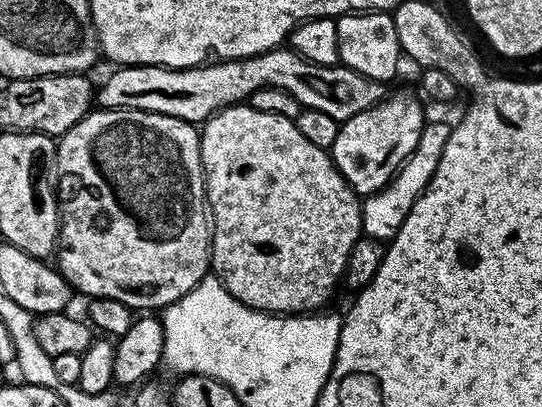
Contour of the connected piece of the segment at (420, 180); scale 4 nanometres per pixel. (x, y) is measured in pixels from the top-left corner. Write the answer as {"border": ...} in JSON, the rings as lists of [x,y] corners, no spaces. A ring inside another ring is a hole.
{"border":[[[429,121],[422,128],[422,136],[418,136],[414,152],[402,163],[391,180],[381,190],[363,199],[360,215],[362,230],[367,237],[390,240],[398,232],[398,228],[402,228],[406,216],[410,216],[410,208],[414,208],[418,196],[430,184],[434,168],[438,168],[438,160],[442,160],[442,148],[446,148],[446,140],[450,140],[451,131],[449,123]]]}

